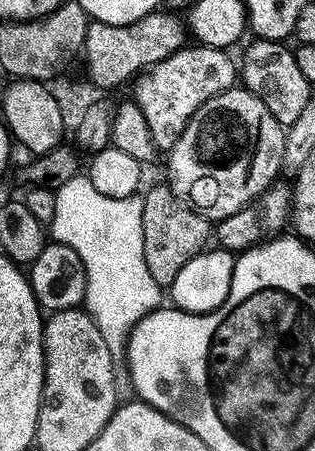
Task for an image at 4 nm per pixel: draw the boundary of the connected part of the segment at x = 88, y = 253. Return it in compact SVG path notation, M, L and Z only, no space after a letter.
M78 174L65 184L56 187L53 220L49 223L50 237L56 242L65 243L73 248L85 264L86 296L83 306L92 320L98 324L110 355L117 360L122 359L126 353L127 337L132 327L145 315L151 314L162 305L163 288L150 275L145 263L141 225L143 208L144 204L140 195L107 197L96 190L90 178L85 174Z

